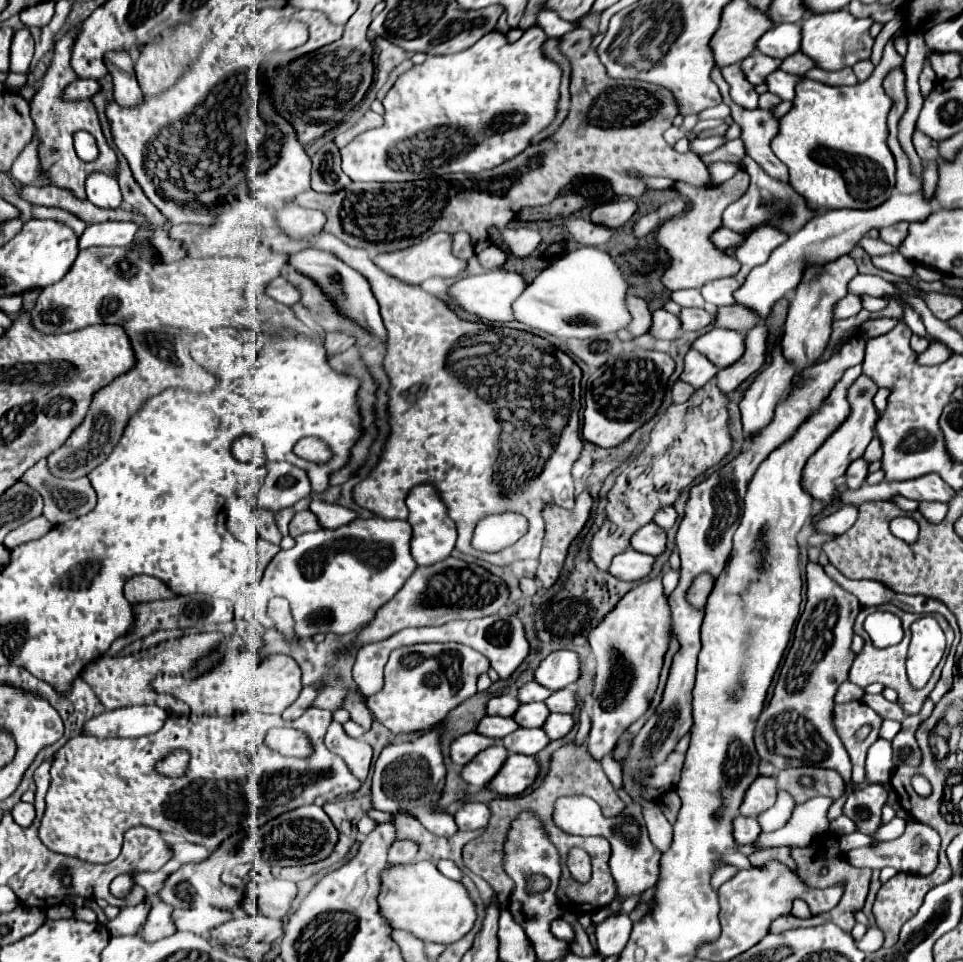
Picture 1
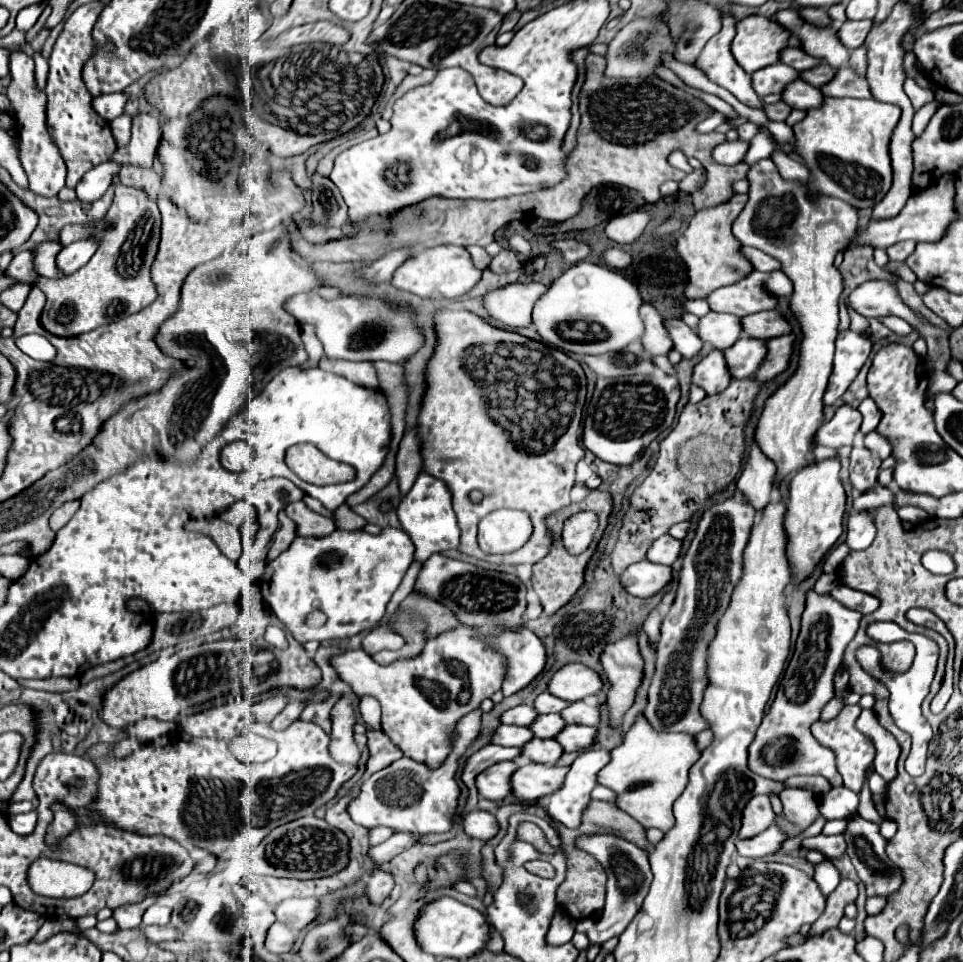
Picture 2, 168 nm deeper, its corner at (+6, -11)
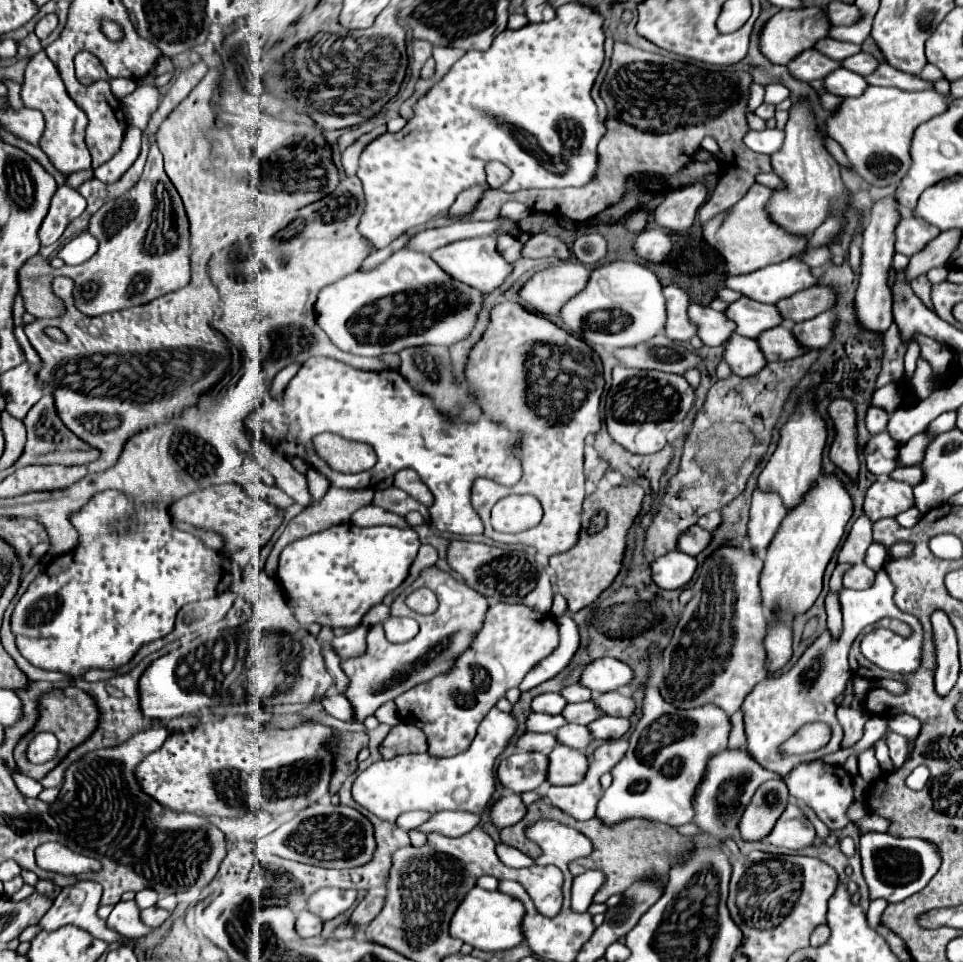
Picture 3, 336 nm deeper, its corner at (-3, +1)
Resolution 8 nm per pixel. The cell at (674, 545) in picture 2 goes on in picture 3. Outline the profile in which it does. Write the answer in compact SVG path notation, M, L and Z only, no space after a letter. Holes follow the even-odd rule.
M694 525L686 533L678 535L678 549L686 555L698 555L708 545L708 541L710 541L710 533Z

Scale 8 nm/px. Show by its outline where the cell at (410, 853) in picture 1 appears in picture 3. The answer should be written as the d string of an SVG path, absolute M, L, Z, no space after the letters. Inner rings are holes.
M366 895L366 897L358 903L358 907L354 909L354 913L352 913L350 919L352 919L356 925L368 925L368 923L382 911L382 903L384 903L384 899Z

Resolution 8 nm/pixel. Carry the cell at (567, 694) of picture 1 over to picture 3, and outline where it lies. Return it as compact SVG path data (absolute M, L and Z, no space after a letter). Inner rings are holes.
M610 691L610 693L602 693L598 697L592 699L598 707L598 711L602 711L602 715L614 715L614 717L630 717L634 711L634 699L618 693L618 691Z

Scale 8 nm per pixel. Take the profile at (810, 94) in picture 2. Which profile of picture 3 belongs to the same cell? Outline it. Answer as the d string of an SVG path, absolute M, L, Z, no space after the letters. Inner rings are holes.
M842 67L838 71L832 71L832 75L826 75L826 79L824 79L824 89L838 97L856 97L866 87L868 87L868 83L864 81L864 77L848 71L848 69L842 69Z

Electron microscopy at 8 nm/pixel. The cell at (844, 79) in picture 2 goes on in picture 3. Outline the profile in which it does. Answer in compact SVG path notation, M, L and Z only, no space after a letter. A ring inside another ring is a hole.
M880 63L878 65L878 71L874 71L872 75L868 75L866 81L870 85L896 87L896 89L902 89L902 91L922 91L922 89L930 89L932 87L930 81L924 81L920 77L902 73L902 71L894 69L894 67L890 67L888 63Z

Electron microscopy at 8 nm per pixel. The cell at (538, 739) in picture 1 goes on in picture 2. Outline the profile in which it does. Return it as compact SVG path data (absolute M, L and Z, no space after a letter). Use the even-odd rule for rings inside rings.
M531 739L525 745L525 755L519 761L535 761L535 763L549 763L555 765L563 755L563 747L555 739Z

